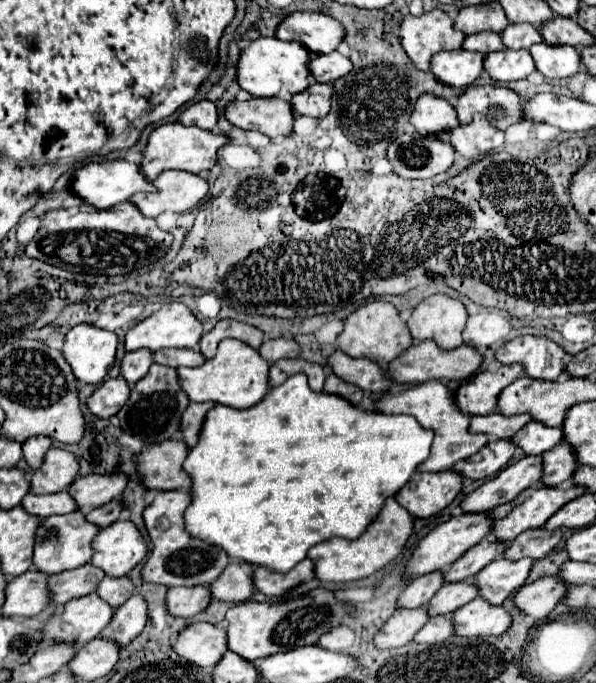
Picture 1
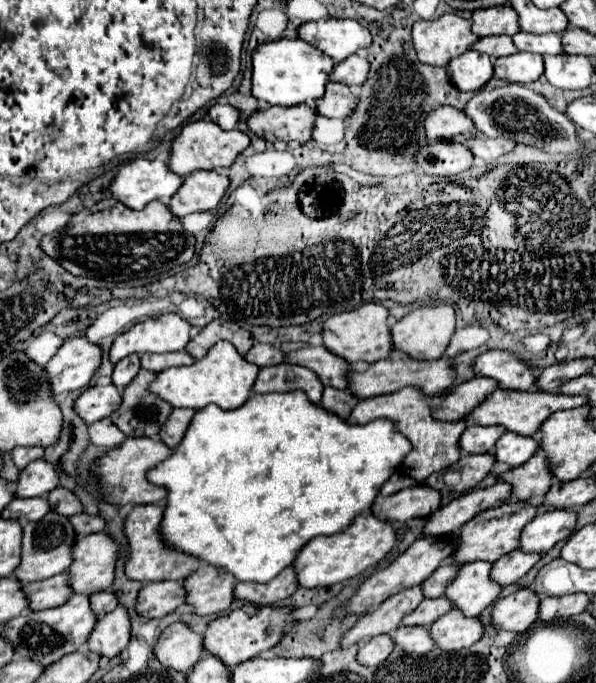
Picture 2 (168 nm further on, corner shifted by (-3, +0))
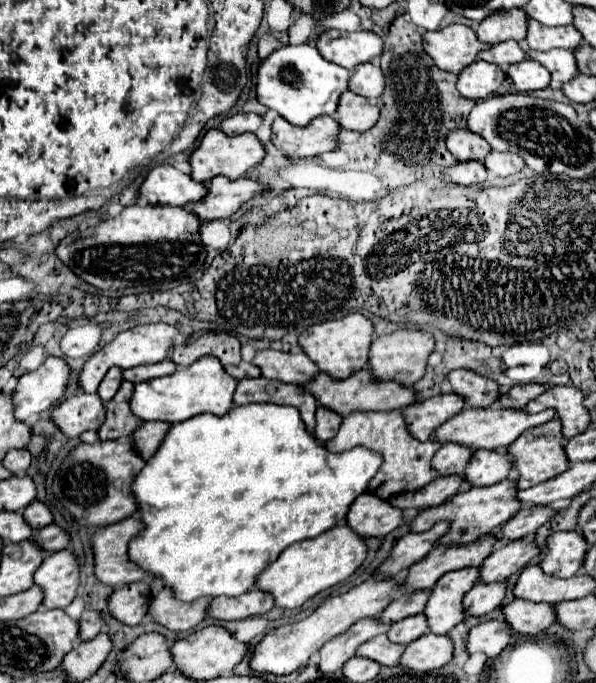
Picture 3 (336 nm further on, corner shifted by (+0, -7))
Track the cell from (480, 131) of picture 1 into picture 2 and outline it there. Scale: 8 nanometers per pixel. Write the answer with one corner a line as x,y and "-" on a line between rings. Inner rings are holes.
476,135
472,139
466,141
468,149
472,151
474,157
486,161
486,163
494,163
500,155
512,151
516,147
516,143
512,139
506,137
498,137
498,139
488,139
484,135

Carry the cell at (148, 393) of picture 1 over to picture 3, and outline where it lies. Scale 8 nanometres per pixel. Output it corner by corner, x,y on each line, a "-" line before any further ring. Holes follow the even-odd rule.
123,382
121,388
117,390
117,394
113,396
113,400
109,400
105,404
105,412
107,418
101,424
101,428
97,430
101,440
121,440
121,438
129,438
135,428
141,424
141,420
137,420
137,416
129,414
129,400
133,394
133,384
131,382

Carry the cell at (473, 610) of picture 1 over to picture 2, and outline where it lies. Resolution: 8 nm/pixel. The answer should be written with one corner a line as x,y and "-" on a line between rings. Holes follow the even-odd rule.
452,609
432,623
430,633
436,641
436,647
444,651
458,651
480,641
484,635
484,625
478,617
466,617
460,609

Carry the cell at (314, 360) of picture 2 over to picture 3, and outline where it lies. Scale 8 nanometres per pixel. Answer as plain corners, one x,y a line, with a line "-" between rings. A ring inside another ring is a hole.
267,348
257,350
251,362
261,368
263,378
279,380
285,384
303,384
319,372
309,356
305,356
305,352
279,352

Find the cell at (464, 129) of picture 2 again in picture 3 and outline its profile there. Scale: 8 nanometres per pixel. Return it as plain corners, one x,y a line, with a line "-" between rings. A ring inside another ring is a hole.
451,130
447,136
447,148
461,162
485,160
485,156
491,152
491,146
469,130

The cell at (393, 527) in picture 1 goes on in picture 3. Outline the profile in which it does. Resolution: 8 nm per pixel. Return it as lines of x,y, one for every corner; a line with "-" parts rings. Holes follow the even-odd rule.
337,524
329,532
319,534
317,538
301,540
285,548
281,556
257,576
255,588
271,594
275,606
279,608
299,608
317,592
323,592
347,580
361,566
365,554
367,554
367,546
363,538
359,538
347,524

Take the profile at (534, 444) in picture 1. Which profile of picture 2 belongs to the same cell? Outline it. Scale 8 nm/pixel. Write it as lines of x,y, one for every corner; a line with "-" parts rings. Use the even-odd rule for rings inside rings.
504,433
496,443
496,459
508,463
510,467
524,465
534,453
540,451
540,441
536,437
524,437
520,433

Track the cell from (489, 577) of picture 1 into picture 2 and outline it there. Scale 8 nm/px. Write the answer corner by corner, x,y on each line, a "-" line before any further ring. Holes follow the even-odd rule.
472,561
464,565
444,595
462,609
464,615
478,617
502,591
502,585
490,577
490,571
492,563
488,561

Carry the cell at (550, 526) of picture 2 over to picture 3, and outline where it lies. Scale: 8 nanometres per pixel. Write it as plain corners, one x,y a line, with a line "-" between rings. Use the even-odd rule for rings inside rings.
531,538
517,540
517,542
507,542
505,546
503,546
503,544
497,544
497,546
493,548
493,552
485,558
483,566
479,568
479,580
477,580
477,582
487,584
487,582
505,580
505,578
509,578
511,574
515,574
515,572
519,572
521,568
525,568
527,562
533,560
533,558
537,558
537,556
539,556
539,548
535,546
535,542
533,542

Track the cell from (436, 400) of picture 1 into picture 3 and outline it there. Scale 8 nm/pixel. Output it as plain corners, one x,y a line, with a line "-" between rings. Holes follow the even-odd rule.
353,412
347,418
343,418
343,424
339,426
339,432
333,440
323,444
329,452
345,452
349,448
355,446
365,446
377,454
381,454
383,464
379,468
379,472
371,478
367,490
379,498
389,498
393,494
401,494
401,492
413,492
417,488
423,488
425,484
429,484
437,474
433,470
429,470
429,460
433,458
433,454
441,448
441,444
437,442
419,442
415,440
403,422
401,412

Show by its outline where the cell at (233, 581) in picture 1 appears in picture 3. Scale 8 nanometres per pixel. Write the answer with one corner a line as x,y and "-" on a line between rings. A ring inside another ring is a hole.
163,588
149,602
151,618
165,626
167,630
185,632
195,628
205,618
205,604
209,600
195,600
193,604
181,604
181,600
173,600
169,590

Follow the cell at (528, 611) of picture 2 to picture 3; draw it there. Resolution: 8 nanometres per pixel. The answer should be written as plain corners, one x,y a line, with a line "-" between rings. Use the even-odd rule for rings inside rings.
489,620
471,628
467,636
467,652
483,652
489,658
495,658
507,644
511,632
501,624
501,620

